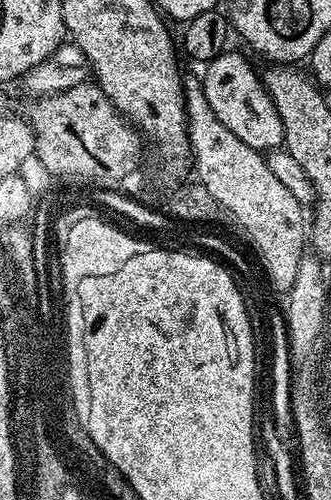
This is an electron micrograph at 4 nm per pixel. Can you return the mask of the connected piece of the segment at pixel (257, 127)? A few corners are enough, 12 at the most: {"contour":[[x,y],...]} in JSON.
{"contour":[[231,49],[203,71],[214,117],[261,153],[282,117],[258,71]]}

